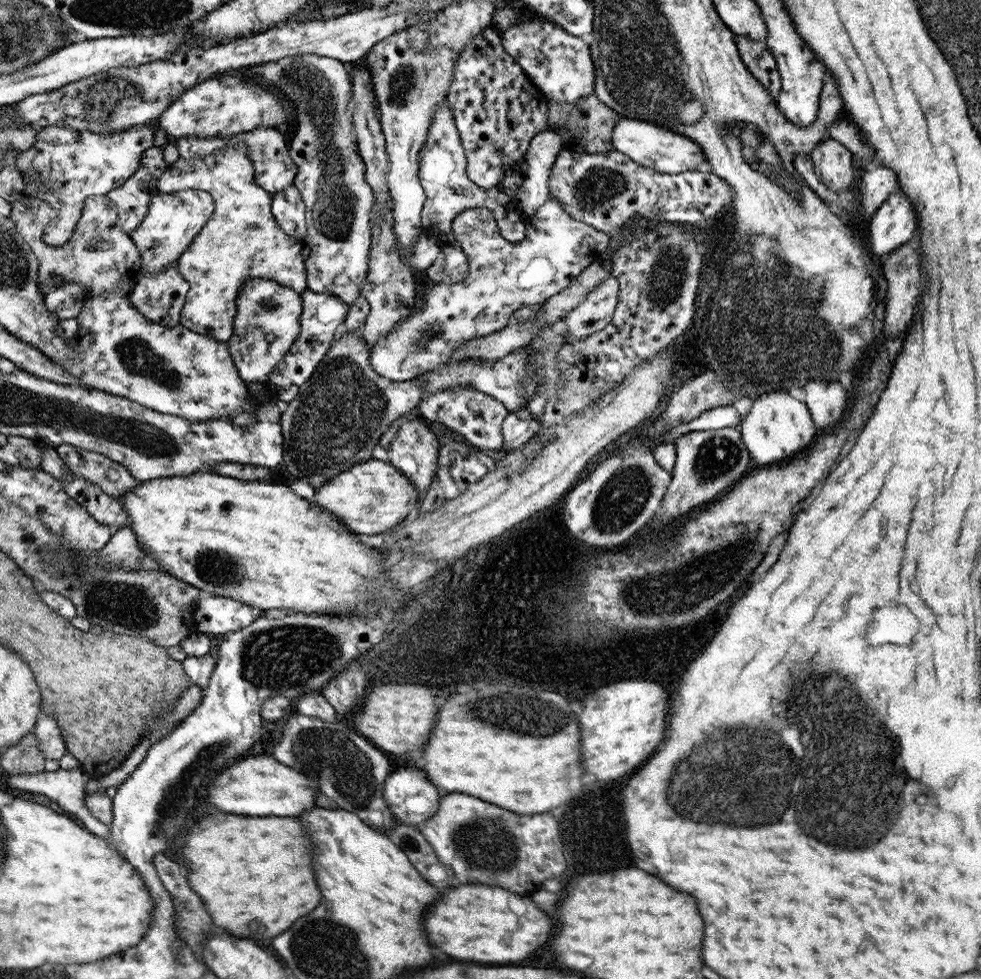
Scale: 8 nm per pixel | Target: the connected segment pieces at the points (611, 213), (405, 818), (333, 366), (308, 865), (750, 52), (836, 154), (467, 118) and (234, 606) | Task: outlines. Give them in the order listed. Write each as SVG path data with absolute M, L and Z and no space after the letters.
M565 148L558 153L549 172L549 194L553 194L561 206L565 206L572 219L594 227L609 235L615 234L624 223L638 214L653 223L688 223L714 218L722 208L728 207L733 197L731 186L707 169L687 170L680 174L662 174L650 167L640 166L625 154L616 150L606 153L586 153L580 148Z
M398 770L388 776L383 794L388 808L400 822L420 827L438 810L444 790L434 788L420 770Z
M354 331L343 335L339 333L326 351L322 362L312 373L306 384L288 404L282 414L282 426L286 426L286 462L276 468L282 484L292 484L294 480L306 480L312 488L320 488L328 478L352 468L362 460L372 459L372 450L379 444L382 436L389 432L394 419L408 414L416 408L423 395L425 380L391 381L379 375L371 362L372 350L362 338L360 332Z
M214 814L200 820L188 830L188 836L180 842L180 860L186 862L190 888L202 898L214 924L226 928L242 938L272 938L288 930L298 918L312 912L322 896L316 886L316 874L312 870L312 842L306 836L304 826L294 818L250 818L236 814Z
M745 36L736 38L738 52L750 75L767 90L771 98L777 100L781 91L782 80L778 66L769 46L762 42L754 42Z
M828 138L808 156L812 159L815 173L828 190L843 193L854 182L854 154L841 142Z
M492 27L475 34L459 53L450 75L447 102L467 156L468 178L484 190L497 186L507 164L524 160L535 134L550 130L548 98L504 50L500 34Z
M207 594L196 604L194 629L210 635L236 632L264 616L264 612L239 600Z

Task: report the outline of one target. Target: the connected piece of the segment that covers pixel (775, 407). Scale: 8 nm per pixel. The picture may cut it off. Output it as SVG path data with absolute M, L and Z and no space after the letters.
M785 390L760 395L741 420L741 440L750 453L754 467L769 466L788 461L810 450L820 431L814 425L807 404L792 397Z

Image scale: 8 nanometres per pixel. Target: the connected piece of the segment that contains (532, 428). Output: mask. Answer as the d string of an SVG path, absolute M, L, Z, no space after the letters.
M522 407L517 411L511 411L502 422L503 447L506 451L522 448L528 440L539 433L540 422L532 416L530 409Z

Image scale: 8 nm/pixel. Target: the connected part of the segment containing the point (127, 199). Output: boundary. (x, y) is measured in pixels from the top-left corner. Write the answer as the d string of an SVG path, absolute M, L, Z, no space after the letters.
M161 147L143 152L136 172L107 195L118 206L118 219L128 235L140 222L144 222L151 196L157 192L157 182L167 169Z

